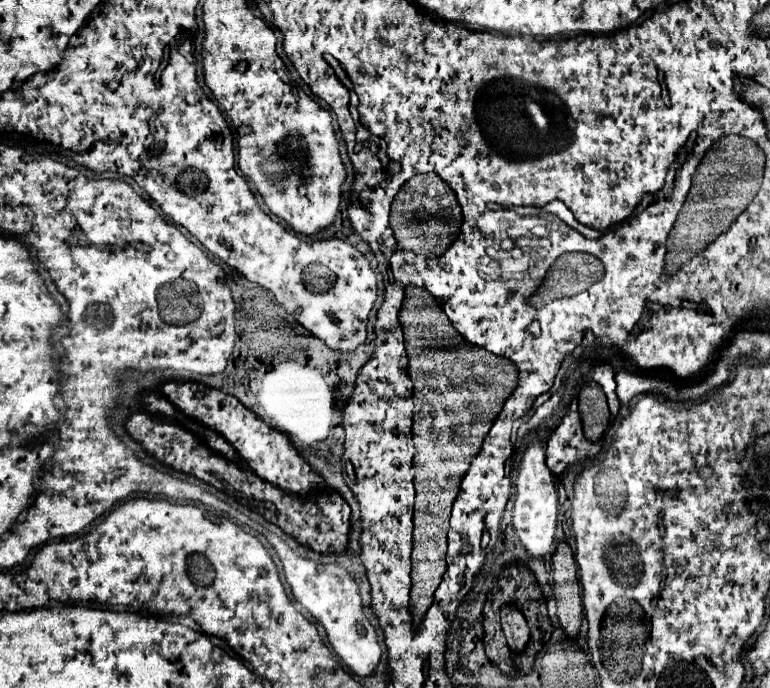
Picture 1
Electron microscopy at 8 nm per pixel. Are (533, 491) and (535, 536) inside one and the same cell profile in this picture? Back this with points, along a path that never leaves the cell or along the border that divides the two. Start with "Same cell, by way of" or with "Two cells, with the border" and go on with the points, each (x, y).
Same cell, by way of (543, 517)

